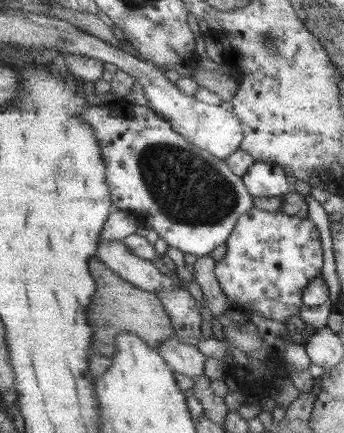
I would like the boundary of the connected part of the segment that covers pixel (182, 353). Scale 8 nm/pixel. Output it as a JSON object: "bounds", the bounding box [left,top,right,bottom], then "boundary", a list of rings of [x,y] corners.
{"bounds":[158,337,207,379],"boundary":[[[173,337],[163,340],[158,345],[158,350],[175,374],[183,374],[193,379],[203,374],[207,356],[199,346],[183,343],[177,337]]]}

